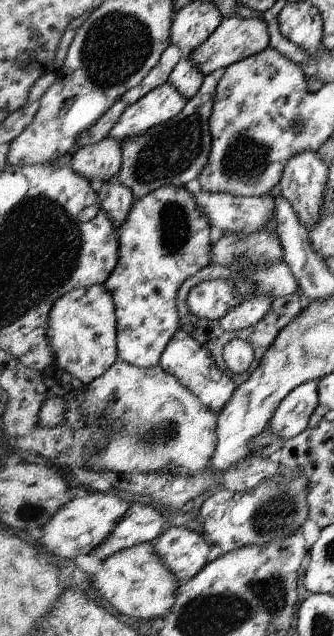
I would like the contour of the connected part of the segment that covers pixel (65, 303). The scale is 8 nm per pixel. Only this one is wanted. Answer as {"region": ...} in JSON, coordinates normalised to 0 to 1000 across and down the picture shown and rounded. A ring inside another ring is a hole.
{"region":[[[314,448],[225,454],[165,480],[153,495],[150,531],[174,557],[174,572],[257,605],[305,593],[362,566],[353,484],[341,462]]]}

